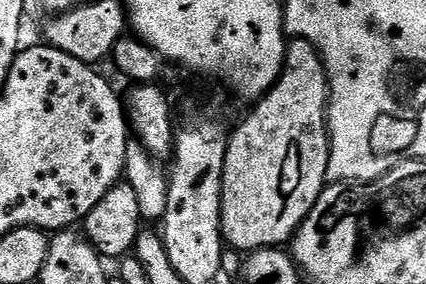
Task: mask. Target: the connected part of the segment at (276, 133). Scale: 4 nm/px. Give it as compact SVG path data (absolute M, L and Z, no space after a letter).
M292 38L287 43L284 55L284 72L280 79L272 85L271 90L255 103L252 115L235 131L231 131L226 152L226 164L224 165L224 183L222 184L222 216L220 217L220 230L224 233L225 243L233 250L251 252L254 250L266 250L280 248L291 243L296 237L297 230L306 220L306 216L316 206L320 193L324 191L328 178L328 76L324 72L324 63L320 61L320 53L305 38Z

